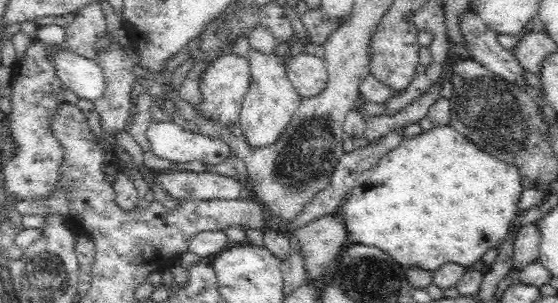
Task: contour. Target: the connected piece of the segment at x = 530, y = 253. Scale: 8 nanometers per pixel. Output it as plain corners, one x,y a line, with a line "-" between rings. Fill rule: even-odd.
535,224
522,226
519,232
513,244
512,267
510,267
510,271
506,275
511,272
520,272
529,263
537,262
539,257
540,235
538,227

